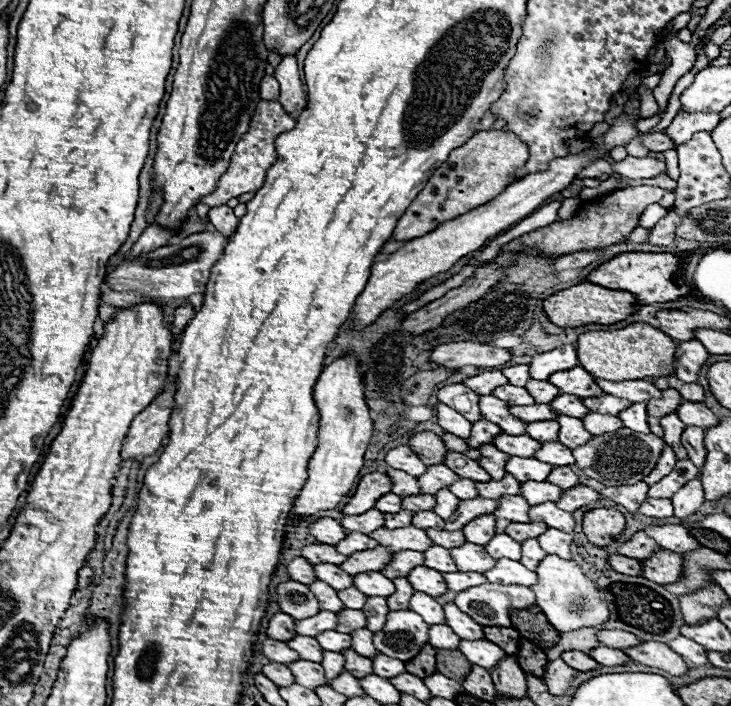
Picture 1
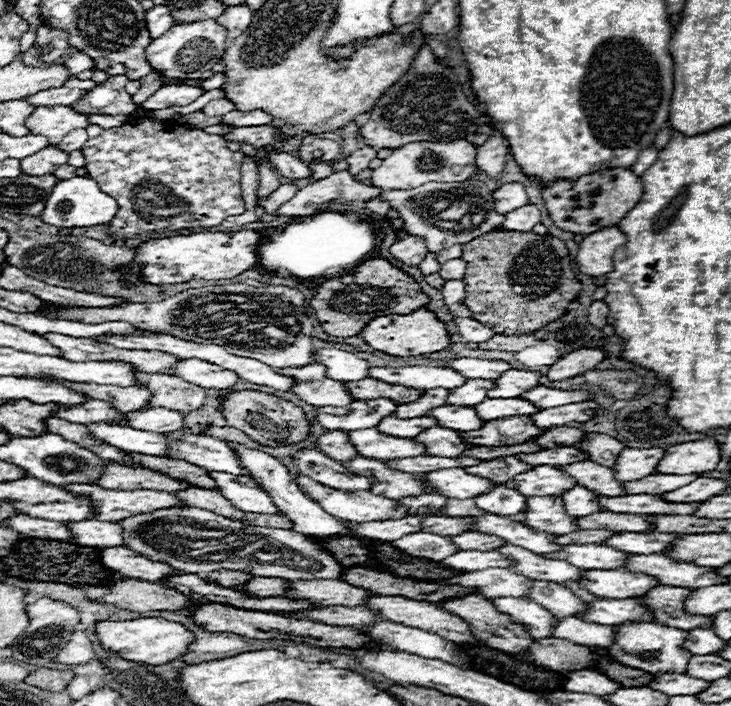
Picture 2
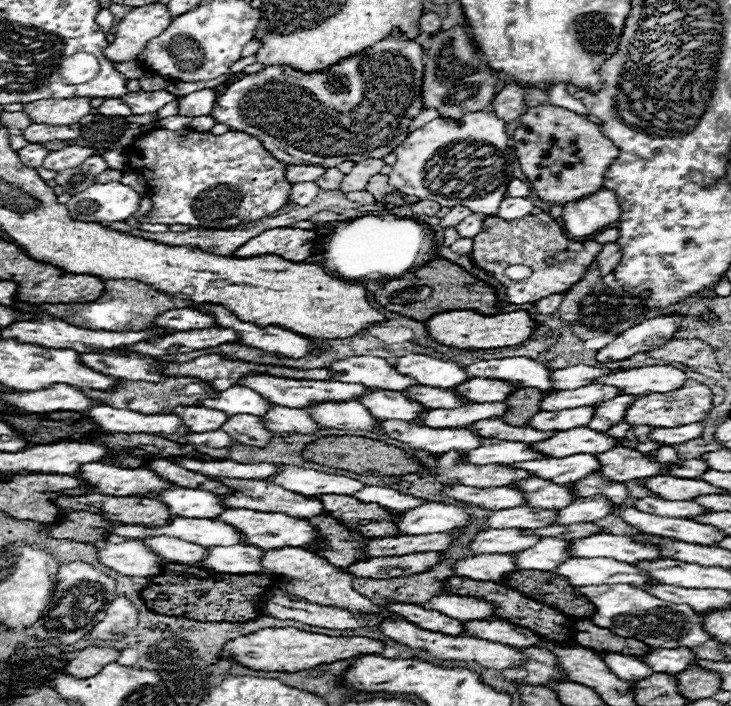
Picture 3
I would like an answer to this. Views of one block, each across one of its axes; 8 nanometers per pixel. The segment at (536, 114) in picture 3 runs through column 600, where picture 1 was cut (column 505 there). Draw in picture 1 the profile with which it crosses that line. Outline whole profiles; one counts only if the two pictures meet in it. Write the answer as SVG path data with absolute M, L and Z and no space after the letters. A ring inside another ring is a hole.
M484 130L474 134L466 144L454 148L448 160L434 170L424 190L412 200L408 210L398 220L390 240L412 240L432 232L442 222L448 222L468 210L482 206L498 196L506 186L516 180L516 170L528 160L528 146L514 134L504 130Z

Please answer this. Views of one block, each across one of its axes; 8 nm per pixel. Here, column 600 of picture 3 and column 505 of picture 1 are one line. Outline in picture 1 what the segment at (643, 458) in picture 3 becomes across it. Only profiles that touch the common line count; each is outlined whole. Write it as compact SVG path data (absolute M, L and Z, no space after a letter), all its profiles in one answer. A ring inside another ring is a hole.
M488 444L488 446L480 446L480 452L482 452L482 458L478 460L480 466L484 466L484 470L488 470L488 474L492 478L504 478L506 470L506 462L508 462L508 454L500 452L494 444Z

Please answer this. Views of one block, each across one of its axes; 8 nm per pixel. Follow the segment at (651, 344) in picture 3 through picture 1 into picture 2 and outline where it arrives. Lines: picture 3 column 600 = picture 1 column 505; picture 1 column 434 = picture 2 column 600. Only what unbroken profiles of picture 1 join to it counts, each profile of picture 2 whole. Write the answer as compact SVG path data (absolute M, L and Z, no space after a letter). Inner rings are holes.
M580 348L564 354L556 364L550 366L546 376L550 380L564 380L594 370L606 358L604 348Z

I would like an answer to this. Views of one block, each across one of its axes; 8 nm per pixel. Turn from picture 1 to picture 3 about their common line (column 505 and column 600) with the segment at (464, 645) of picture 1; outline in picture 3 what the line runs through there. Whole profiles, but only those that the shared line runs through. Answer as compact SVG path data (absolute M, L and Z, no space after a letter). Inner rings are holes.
M600 652L600 658L604 658L604 662L610 666L610 670L618 678L624 678L628 682L634 682L638 678L646 678L646 676L652 674L650 666L646 666L644 662L640 662L638 658L632 658L632 656L612 654L612 652Z

